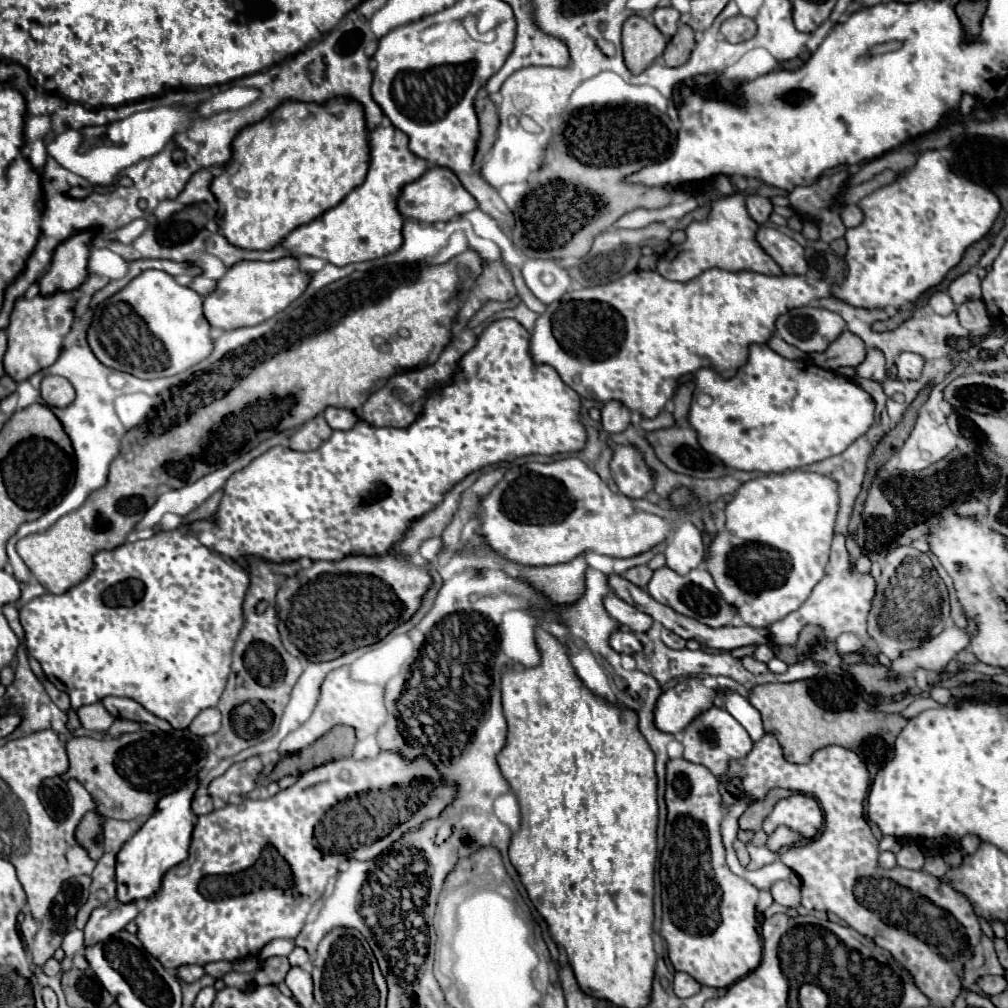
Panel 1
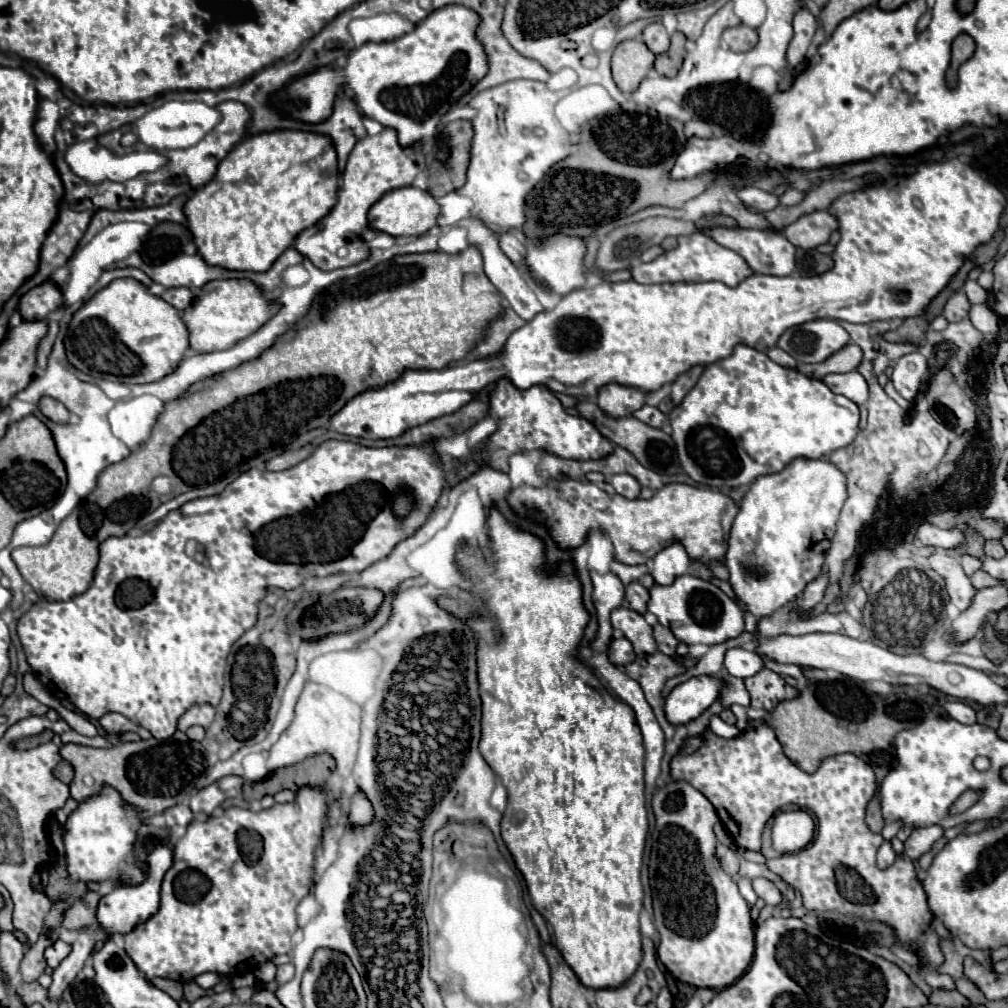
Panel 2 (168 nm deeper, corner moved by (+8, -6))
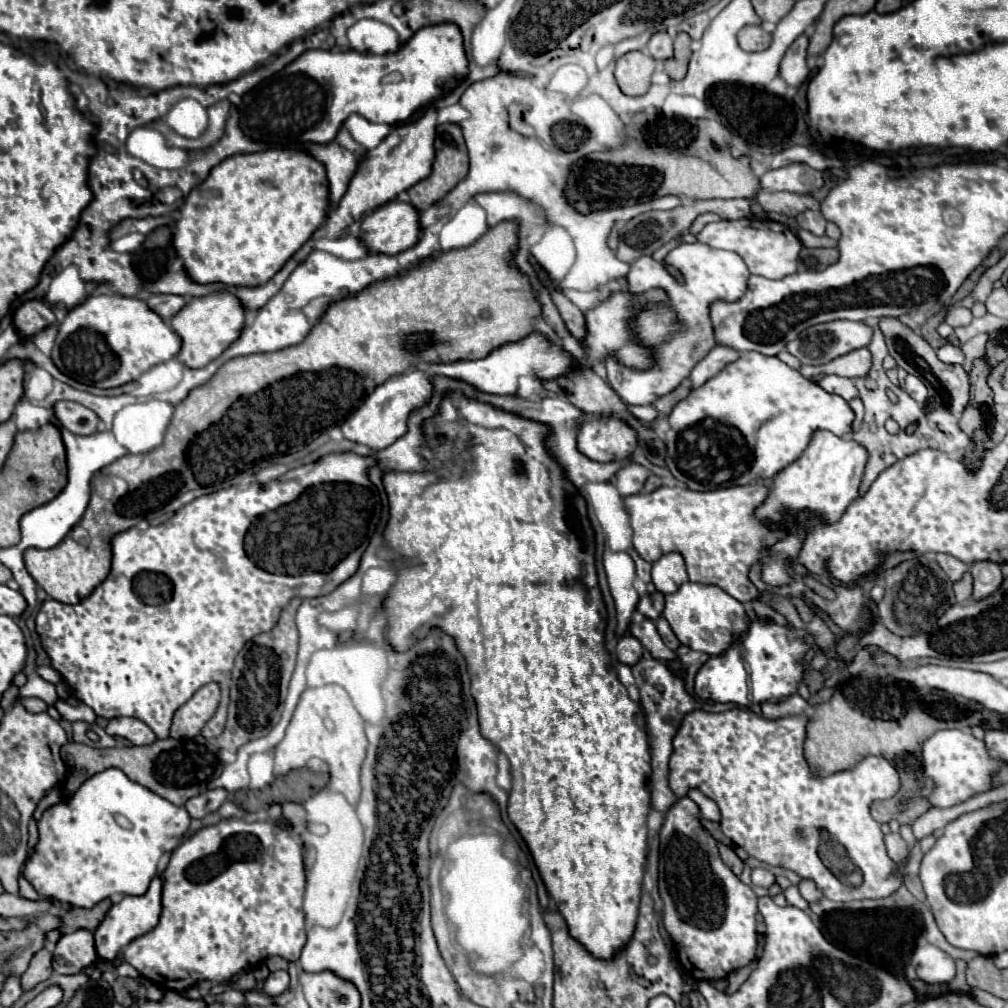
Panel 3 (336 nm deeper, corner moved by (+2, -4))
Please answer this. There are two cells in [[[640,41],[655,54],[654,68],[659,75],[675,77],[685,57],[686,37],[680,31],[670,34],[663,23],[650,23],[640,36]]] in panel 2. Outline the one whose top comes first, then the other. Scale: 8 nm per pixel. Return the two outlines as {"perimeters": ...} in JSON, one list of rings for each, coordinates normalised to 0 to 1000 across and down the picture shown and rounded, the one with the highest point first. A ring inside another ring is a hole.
{"perimeters":[[[[645,23],[645,25],[638,28],[635,41],[638,41],[644,48],[644,51],[647,51],[650,56],[653,56],[663,51],[665,33],[661,30],[658,23]]],[[[675,31],[665,34],[665,46],[661,53],[651,56],[649,67],[654,74],[670,76],[678,63],[680,57],[681,37]]]]}

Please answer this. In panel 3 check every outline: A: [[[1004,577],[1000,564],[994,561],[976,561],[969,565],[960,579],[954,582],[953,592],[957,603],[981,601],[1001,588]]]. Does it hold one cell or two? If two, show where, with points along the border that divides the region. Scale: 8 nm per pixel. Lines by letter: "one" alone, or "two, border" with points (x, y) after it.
A: two, border (969, 569), (973, 580), (970, 600)

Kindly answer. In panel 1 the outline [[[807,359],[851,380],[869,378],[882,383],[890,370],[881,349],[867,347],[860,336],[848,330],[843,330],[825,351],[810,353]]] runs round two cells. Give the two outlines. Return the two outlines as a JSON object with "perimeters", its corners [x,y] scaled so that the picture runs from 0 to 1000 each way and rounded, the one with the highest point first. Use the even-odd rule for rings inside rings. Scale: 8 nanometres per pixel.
{"perimeters":[[[[836,327],[832,334],[815,349],[804,350],[801,356],[808,362],[830,370],[834,364],[850,364],[858,357],[860,343],[853,333]]],[[[860,344],[859,355],[854,362],[834,364],[830,370],[844,377],[862,375],[875,380],[878,379],[882,367],[882,364],[879,363],[879,354],[877,354],[876,348],[871,345]]]]}

